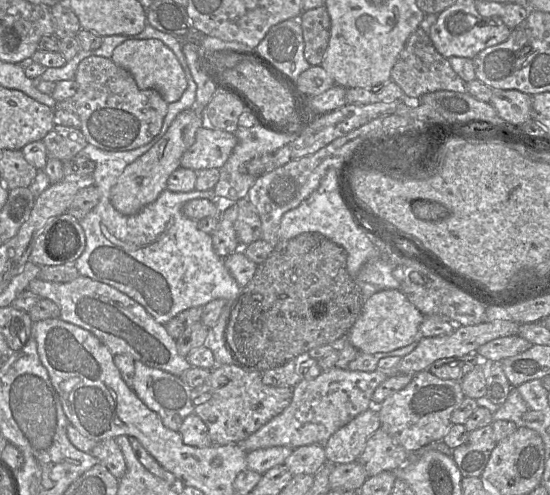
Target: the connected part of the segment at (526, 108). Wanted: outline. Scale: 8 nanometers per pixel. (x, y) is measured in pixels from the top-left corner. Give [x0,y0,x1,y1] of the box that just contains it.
[490,89,532,126]

